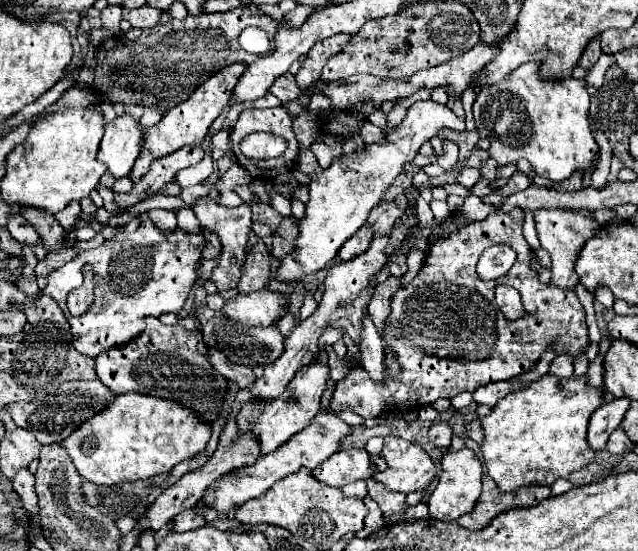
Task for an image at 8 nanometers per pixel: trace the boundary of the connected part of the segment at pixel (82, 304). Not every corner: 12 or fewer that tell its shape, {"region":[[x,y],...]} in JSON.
{"region":[[82,268],[84,284],[68,294],[68,310],[82,316],[92,304],[94,274]]}

